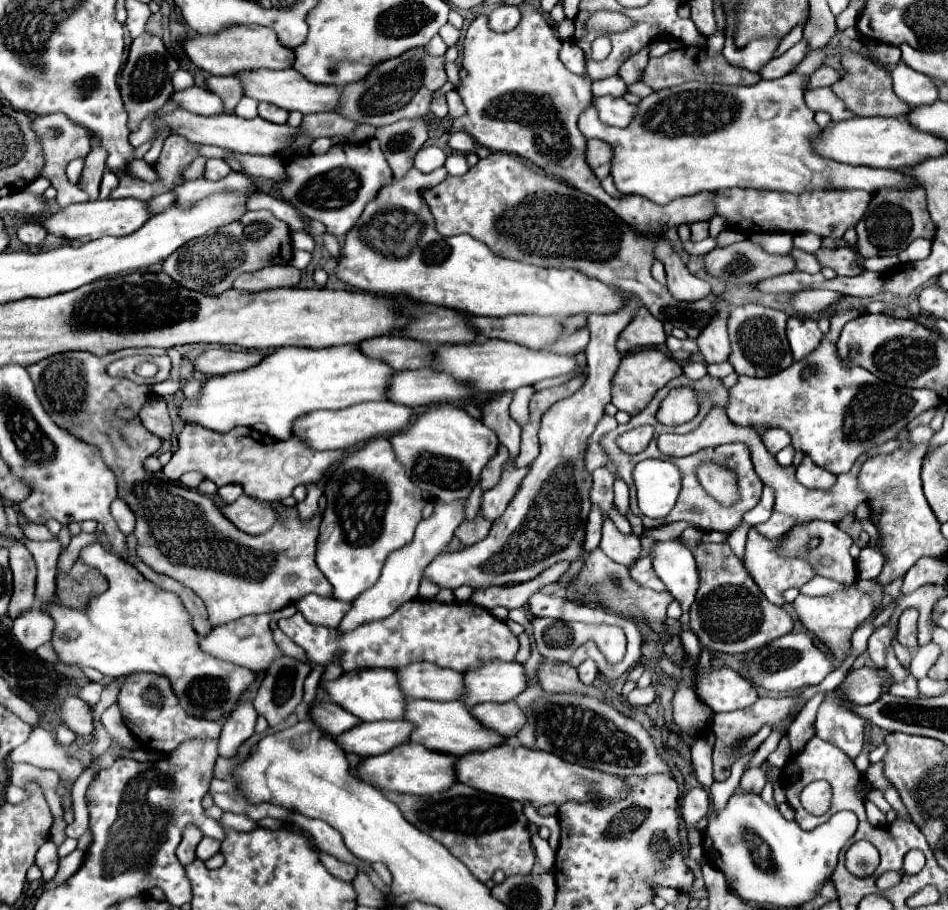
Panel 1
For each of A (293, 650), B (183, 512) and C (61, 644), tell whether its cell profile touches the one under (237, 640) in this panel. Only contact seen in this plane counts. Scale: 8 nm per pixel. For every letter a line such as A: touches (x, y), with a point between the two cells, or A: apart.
A: touches (276, 644)
B: touches (253, 614)
C: touches (223, 660)

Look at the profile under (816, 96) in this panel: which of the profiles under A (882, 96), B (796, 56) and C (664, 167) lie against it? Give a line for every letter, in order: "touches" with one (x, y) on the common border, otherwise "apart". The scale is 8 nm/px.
A: touches (842, 101)
B: apart
C: touches (805, 103)

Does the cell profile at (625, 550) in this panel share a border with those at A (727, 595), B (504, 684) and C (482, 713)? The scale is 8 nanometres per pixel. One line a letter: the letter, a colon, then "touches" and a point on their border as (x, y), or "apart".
A: apart
B: apart
C: apart

